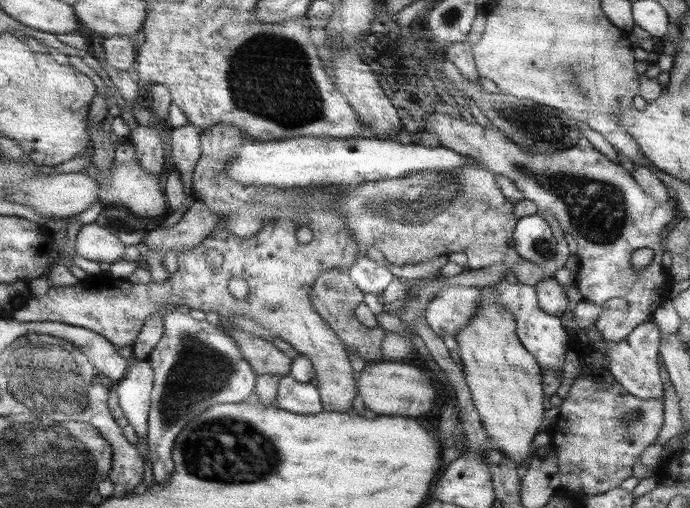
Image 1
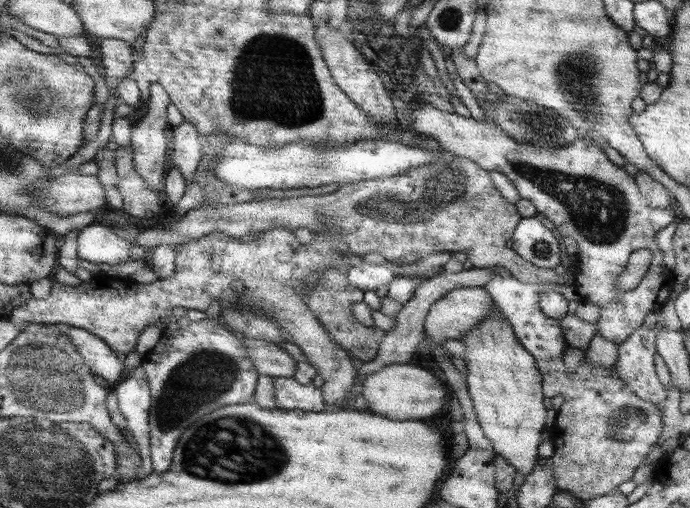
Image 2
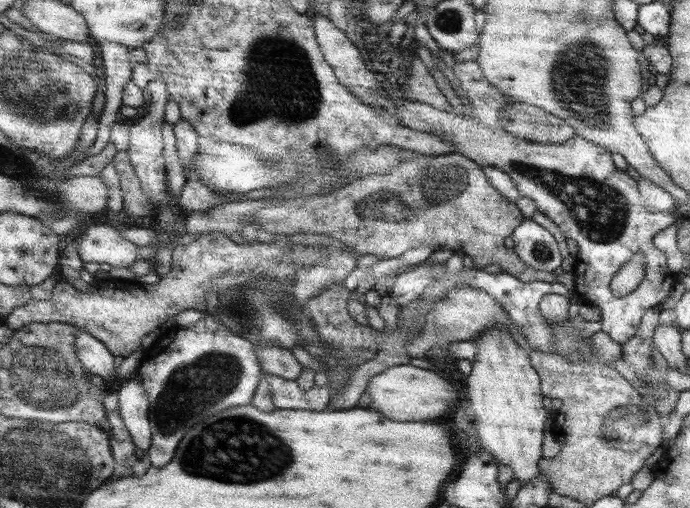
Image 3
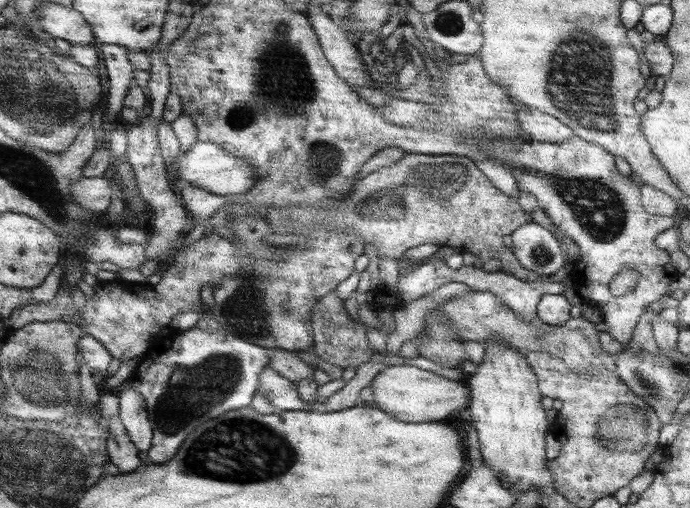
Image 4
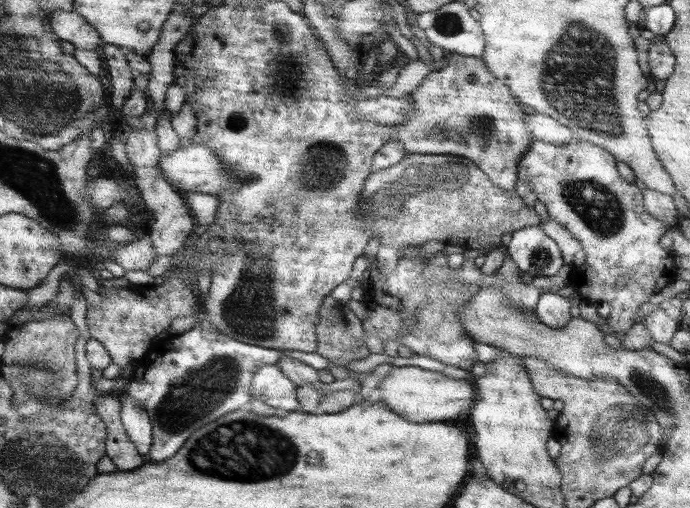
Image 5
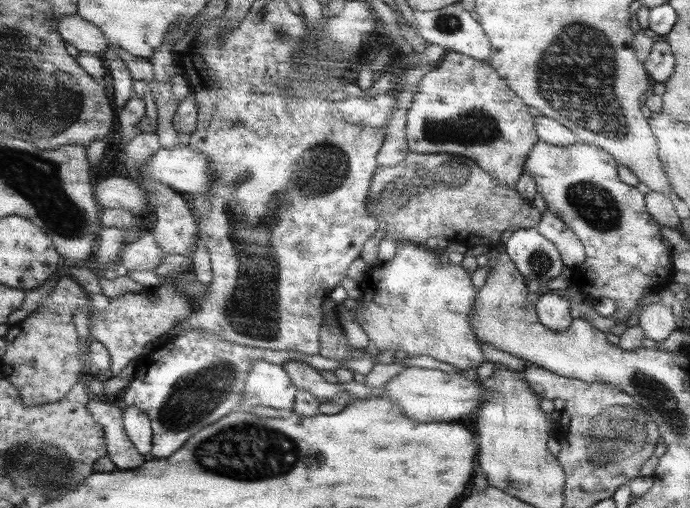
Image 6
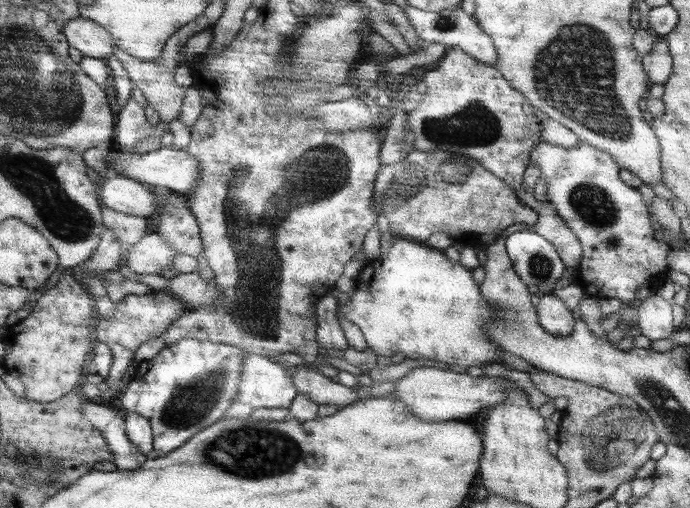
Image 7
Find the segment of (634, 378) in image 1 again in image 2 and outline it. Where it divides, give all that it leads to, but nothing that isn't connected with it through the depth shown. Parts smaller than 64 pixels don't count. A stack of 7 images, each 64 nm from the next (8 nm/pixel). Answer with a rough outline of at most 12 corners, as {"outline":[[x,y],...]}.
{"outline":[[638,327],[618,345],[616,374],[654,404],[668,390],[654,358],[661,328]]}

